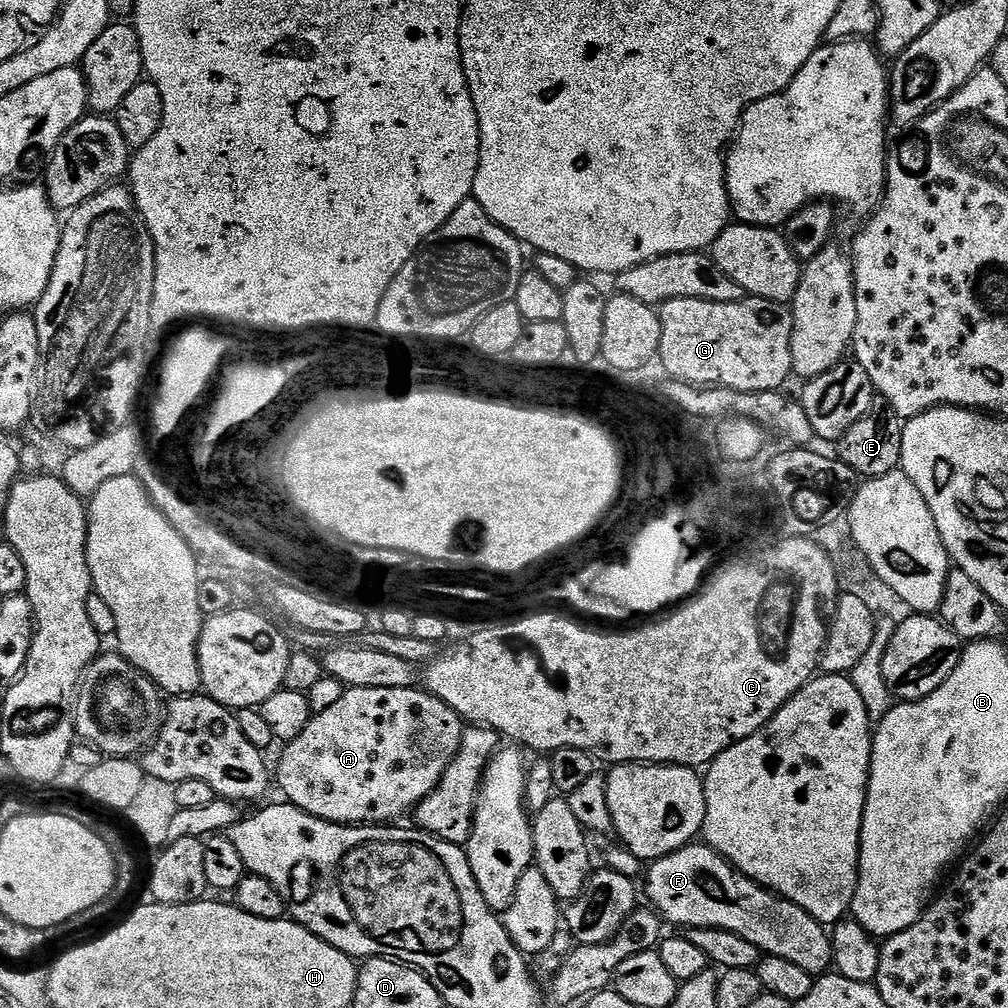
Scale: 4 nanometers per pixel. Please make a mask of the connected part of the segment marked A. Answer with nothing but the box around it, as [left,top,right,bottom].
[274,687,466,826]

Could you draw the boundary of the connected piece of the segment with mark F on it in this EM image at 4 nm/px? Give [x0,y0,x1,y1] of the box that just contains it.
[647,842,833,978]

